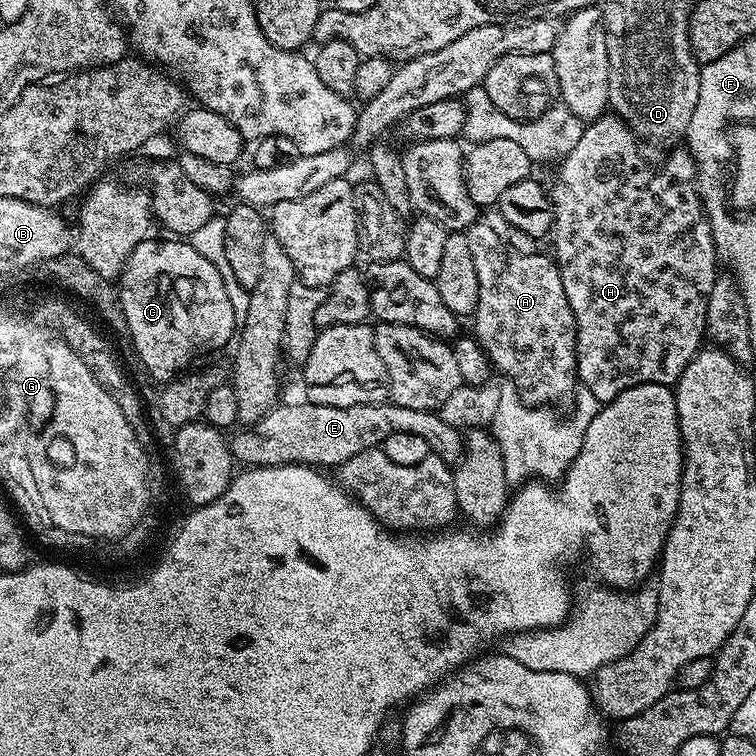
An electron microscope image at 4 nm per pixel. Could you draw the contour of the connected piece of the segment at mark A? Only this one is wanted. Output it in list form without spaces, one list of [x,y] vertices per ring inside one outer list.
[[[484,210],[477,215],[475,222],[466,230],[470,238],[470,251],[474,258],[474,267],[478,273],[478,306],[474,313],[474,321],[476,320],[474,335],[477,342],[482,346],[484,353],[488,356],[488,361],[491,362],[493,369],[497,373],[501,372],[501,377],[507,378],[517,387],[525,403],[552,406],[556,404],[555,400],[566,399],[567,401],[573,395],[578,384],[576,375],[576,319],[570,310],[570,302],[566,302],[566,290],[562,290],[562,274],[559,266],[556,265],[555,259],[548,257],[547,260],[544,254],[534,256],[518,254],[518,250],[514,250],[514,246],[510,246],[508,229],[506,218],[502,218],[500,211]]]

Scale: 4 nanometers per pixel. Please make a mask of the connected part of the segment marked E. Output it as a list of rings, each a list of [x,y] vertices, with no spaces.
[[[307,402],[283,404],[271,408],[258,422],[241,427],[241,432],[231,433],[232,459],[237,465],[269,468],[279,464],[306,464],[332,470],[354,458],[354,454],[380,448],[392,432],[418,434],[418,438],[426,438],[429,453],[442,458],[442,462],[450,466],[459,464],[464,454],[461,429],[450,426],[450,422],[442,422],[436,412],[410,410],[391,402],[358,406],[322,406]]]

